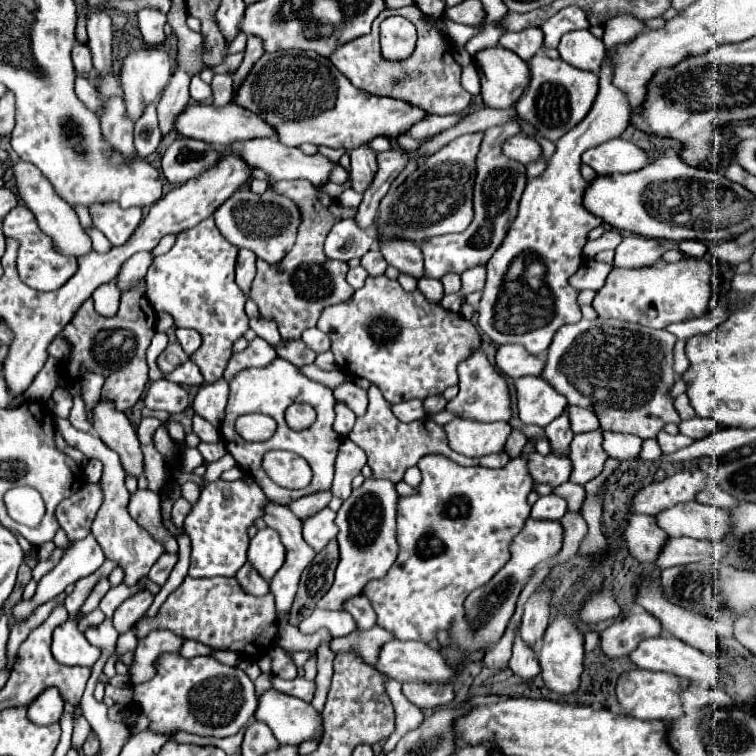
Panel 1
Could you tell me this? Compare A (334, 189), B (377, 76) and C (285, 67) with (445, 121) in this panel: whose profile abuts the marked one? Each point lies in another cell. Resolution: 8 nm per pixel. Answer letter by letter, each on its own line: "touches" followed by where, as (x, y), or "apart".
A: apart
B: touches (444, 114)
C: touches (417, 122)

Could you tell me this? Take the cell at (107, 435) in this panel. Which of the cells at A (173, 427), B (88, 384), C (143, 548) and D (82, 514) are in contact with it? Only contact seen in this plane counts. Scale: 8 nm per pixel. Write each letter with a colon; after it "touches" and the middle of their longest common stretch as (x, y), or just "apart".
A: apart
B: touches (93, 406)
C: touches (112, 449)
D: apart

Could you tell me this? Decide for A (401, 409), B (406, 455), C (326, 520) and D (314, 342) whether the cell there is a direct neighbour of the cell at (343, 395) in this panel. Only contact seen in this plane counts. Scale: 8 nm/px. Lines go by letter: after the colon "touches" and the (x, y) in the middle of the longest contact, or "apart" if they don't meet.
A: apart
B: touches (366, 405)
C: apart
D: apart

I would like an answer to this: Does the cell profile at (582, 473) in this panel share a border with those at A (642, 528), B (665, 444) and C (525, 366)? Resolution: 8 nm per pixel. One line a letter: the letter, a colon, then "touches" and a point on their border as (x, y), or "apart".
A: apart
B: apart
C: apart

